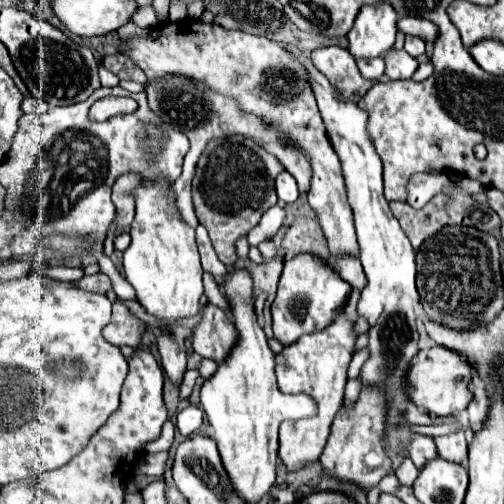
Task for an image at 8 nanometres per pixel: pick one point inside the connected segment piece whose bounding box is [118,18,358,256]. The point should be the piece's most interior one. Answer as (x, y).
(268, 82)

